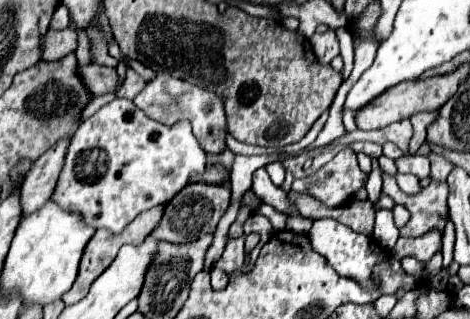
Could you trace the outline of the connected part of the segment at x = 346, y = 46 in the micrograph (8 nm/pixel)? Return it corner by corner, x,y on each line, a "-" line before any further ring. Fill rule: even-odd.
341,27
334,30
340,46
340,56
343,59
344,66
342,69
343,81
347,80
353,69
354,62
354,48
353,48
353,37
350,34
348,27

